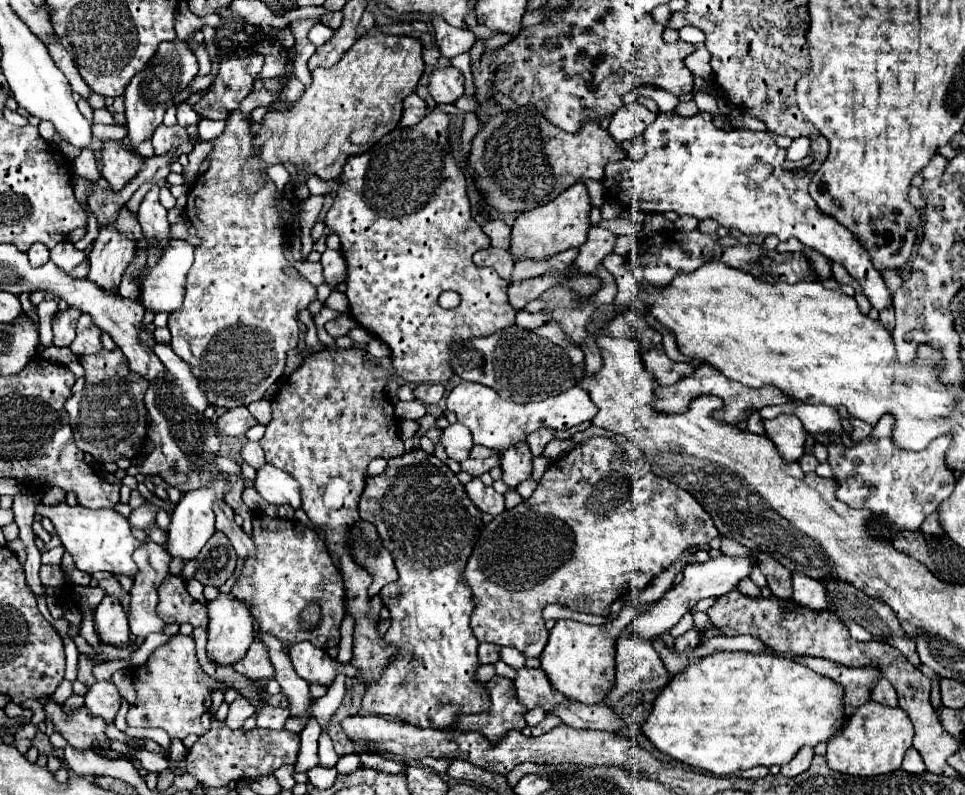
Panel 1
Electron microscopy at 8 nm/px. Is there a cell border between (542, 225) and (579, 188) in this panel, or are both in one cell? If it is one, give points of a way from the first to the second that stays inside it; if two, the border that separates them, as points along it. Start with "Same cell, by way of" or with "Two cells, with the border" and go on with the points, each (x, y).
Same cell, by way of (554, 228)

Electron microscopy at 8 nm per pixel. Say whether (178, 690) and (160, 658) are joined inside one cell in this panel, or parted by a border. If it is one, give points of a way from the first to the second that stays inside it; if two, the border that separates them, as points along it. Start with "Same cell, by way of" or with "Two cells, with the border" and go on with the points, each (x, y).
Same cell, by way of (168, 674)

